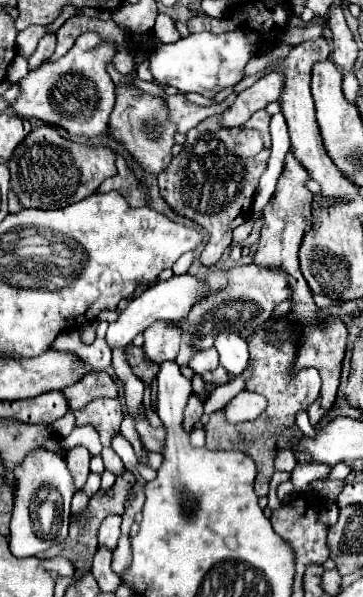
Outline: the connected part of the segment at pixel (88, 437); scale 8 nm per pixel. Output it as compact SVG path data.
M93 426L75 428L69 436L65 436L63 446L65 446L65 448L85 446L93 456L101 454L101 450L103 450L103 446L101 446L101 442L99 442L99 434L95 434L95 428L93 428Z

